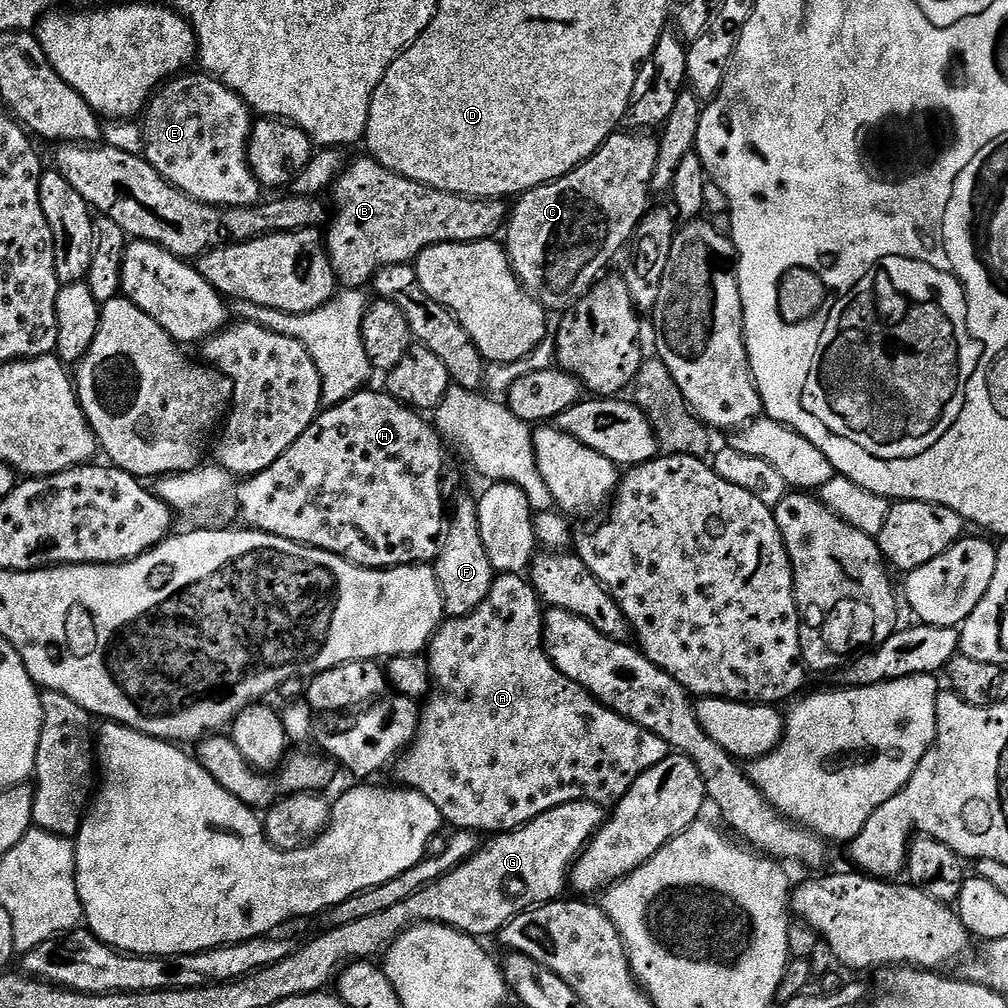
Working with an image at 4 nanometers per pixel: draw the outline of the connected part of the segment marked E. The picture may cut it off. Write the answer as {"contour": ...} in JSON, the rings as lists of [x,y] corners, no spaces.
{"contour":[[[181,74],[165,83],[148,101],[146,111],[142,116],[142,152],[148,161],[180,192],[193,196],[195,200],[200,200],[204,204],[216,204],[219,208],[233,208],[234,206],[250,206],[251,204],[261,203],[262,186],[256,181],[255,174],[248,165],[248,139],[252,133],[254,123],[254,113],[245,100],[234,90],[230,90],[223,82],[217,80],[215,76],[199,74],[200,76],[188,76],[192,74]]]}

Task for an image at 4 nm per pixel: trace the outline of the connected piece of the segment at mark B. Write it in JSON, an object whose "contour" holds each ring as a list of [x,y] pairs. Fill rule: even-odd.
{"contour":[[[361,155],[361,160],[356,160],[347,165],[344,171],[340,173],[334,187],[331,189],[330,196],[336,199],[336,212],[331,217],[330,223],[327,225],[326,231],[326,247],[328,250],[328,261],[332,263],[332,268],[336,272],[337,281],[345,289],[359,288],[363,289],[365,285],[371,281],[378,270],[382,270],[386,266],[394,266],[395,264],[412,264],[422,254],[424,248],[429,248],[435,244],[469,244],[475,240],[490,240],[501,235],[502,229],[505,227],[510,211],[509,205],[503,199],[499,200],[473,200],[470,196],[459,196],[453,192],[443,192],[437,188],[431,188],[425,184],[414,182],[410,178],[398,175],[397,172],[389,172],[386,166],[382,166],[378,161],[373,160],[371,156]]]}

